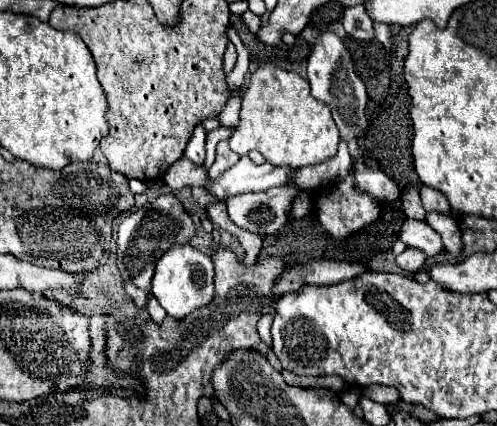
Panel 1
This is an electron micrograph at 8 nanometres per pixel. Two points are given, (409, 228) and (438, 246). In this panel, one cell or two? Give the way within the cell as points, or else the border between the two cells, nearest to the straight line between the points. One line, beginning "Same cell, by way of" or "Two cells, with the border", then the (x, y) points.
Same cell, by way of (435, 238)

